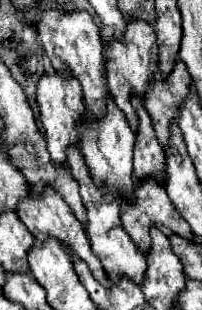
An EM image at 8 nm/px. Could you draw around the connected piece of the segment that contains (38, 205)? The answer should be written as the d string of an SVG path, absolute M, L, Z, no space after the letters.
M46 188L42 196L32 194L32 196L24 198L24 200L18 204L18 216L20 216L20 220L30 228L30 232L34 234L36 240L46 240L48 236L54 236L56 240L60 240L62 244L66 244L68 248L72 248L72 250L76 252L76 256L88 264L88 268L92 270L94 278L96 278L104 288L110 288L112 282L108 280L108 276L106 276L106 272L104 272L104 268L102 268L102 262L100 262L100 260L94 256L94 252L90 250L90 242L86 240L86 234L84 234L84 230L82 230L82 224L72 216L72 210L70 210L70 208L66 206L66 202L54 192L54 188Z

